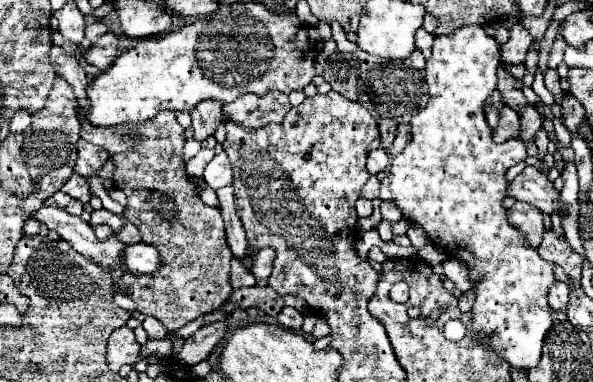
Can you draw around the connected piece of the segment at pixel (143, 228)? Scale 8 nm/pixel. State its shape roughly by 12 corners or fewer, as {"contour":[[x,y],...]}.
{"contour":[[171,110],[81,138],[113,160],[123,216],[161,254],[117,288],[169,332],[231,294],[217,208]]}

